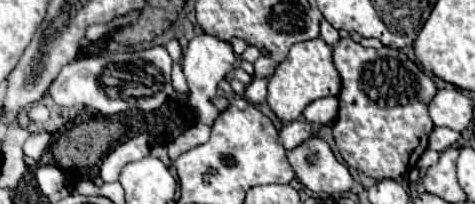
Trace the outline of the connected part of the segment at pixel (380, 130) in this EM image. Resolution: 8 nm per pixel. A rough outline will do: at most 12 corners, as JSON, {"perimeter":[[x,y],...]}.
{"perimeter":[[333,46],[335,144],[403,180],[433,132],[435,82],[405,52]]}

